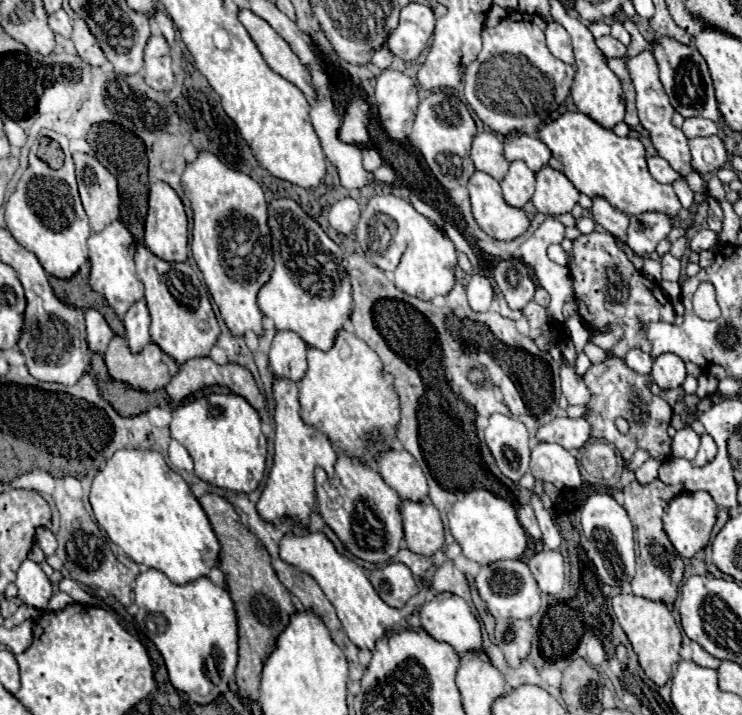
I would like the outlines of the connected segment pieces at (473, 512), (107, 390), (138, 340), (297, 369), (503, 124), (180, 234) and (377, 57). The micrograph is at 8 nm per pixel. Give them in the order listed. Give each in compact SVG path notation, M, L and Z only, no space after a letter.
M486 488L472 490L464 494L448 512L448 522L450 522L450 532L456 538L456 542L462 546L462 554L468 560L478 562L480 566L494 564L498 560L516 560L522 558L526 546L528 546L528 536L520 522L516 520L516 510L510 502L494 496Z
M102 354L92 356L92 370L96 372L96 382L102 392L102 396L112 404L112 408L120 416L136 416L140 412L146 412L150 406L162 406L162 408L172 408L170 398L164 390L158 392L144 392L128 386L126 382L114 380L104 364Z
M138 300L124 316L126 338L132 352L140 352L150 342L150 312L146 300Z
M276 332L268 356L270 372L276 378L298 382L308 368L306 352L308 346L304 344L304 340L300 340L300 336L296 336L294 332Z
M510 12L494 28L482 30L482 50L466 68L464 94L478 118L496 134L522 132L536 136L536 126L544 122L570 94L574 68L550 54L544 42L544 18Z
M162 180L150 186L150 206L146 216L144 244L160 258L168 262L186 262L188 256L188 216L180 196Z
M382 46L382 48L380 48L380 50L376 50L376 52L374 52L374 56L372 56L372 64L374 64L376 68L380 68L380 70L390 68L392 60L394 60L394 54L390 52L390 48L388 48L388 46Z

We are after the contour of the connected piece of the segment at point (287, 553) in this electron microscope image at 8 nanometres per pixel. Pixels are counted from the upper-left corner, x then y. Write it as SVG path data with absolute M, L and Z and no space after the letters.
M286 534L280 542L280 558L288 564L298 566L302 572L308 572L318 586L322 588L322 592L326 594L326 598L332 602L332 606L336 608L336 614L348 634L348 638L358 646L364 648L368 652L374 652L376 642L394 626L400 626L405 618L421 608L425 602L430 601L434 595L429 589L430 578L434 575L438 565L432 564L430 570L426 573L425 580L421 581L420 590L416 596L412 597L403 608L396 609L388 606L386 602L380 600L380 596L376 594L376 590L372 588L366 572L356 566L352 560L348 560L346 556L338 554L336 548L332 546L332 542L324 536L324 534L304 534L304 536L292 536Z

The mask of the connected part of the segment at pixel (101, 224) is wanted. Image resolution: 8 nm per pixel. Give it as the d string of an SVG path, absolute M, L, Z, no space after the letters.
M74 154L80 198L92 232L104 230L120 216L118 180L96 160L94 154Z

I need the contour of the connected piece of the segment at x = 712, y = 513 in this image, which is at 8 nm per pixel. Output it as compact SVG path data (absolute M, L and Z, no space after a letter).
M682 492L668 504L666 516L668 518L662 518L662 520L670 542L674 544L674 548L682 558L692 558L696 552L702 552L708 546L712 528L716 524L718 506L708 492Z

